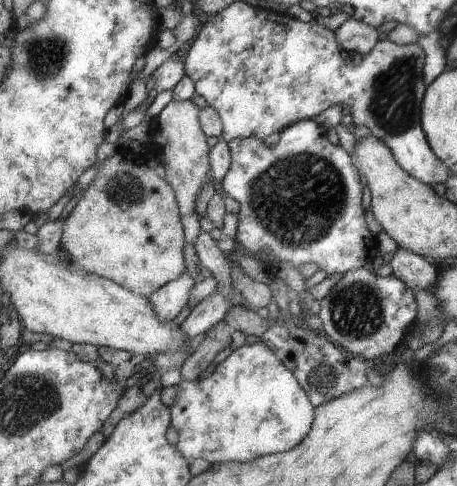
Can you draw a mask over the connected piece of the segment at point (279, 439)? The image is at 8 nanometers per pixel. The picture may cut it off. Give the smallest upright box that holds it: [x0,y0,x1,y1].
[169,340,316,466]

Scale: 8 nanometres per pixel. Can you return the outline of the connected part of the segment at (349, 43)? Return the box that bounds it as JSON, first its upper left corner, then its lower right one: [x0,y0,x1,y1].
[337,16,381,56]

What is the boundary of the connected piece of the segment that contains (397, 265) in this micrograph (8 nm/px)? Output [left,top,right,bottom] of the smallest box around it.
[389,248,439,290]

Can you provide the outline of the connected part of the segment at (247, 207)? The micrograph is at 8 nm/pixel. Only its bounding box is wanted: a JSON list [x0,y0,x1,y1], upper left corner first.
[219,119,380,277]

